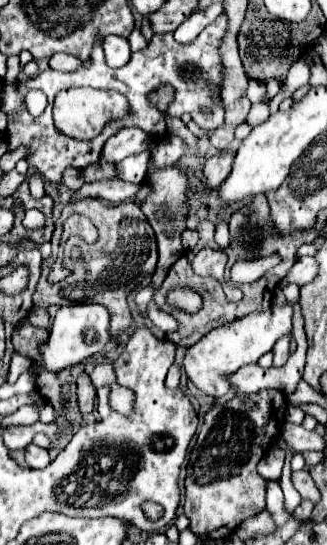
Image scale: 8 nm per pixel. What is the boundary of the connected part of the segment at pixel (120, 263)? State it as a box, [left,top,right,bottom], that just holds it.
[33,201,157,337]

